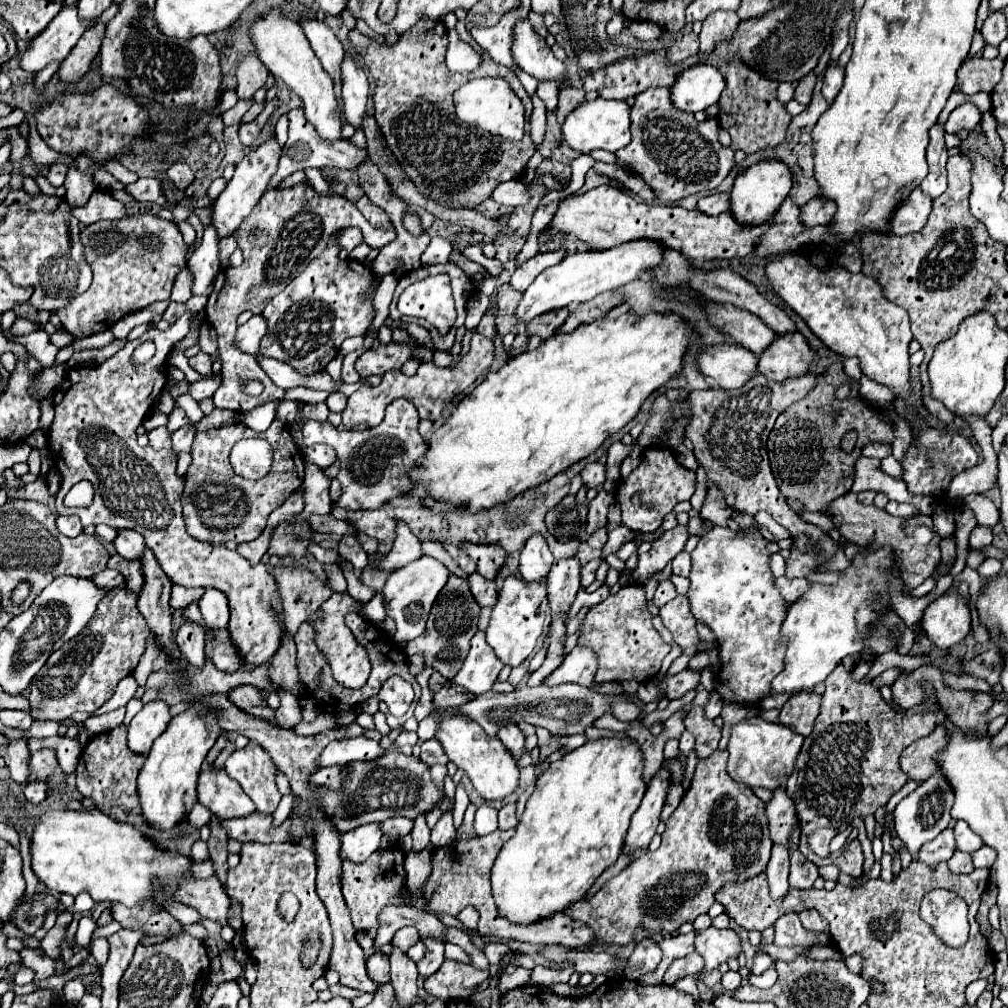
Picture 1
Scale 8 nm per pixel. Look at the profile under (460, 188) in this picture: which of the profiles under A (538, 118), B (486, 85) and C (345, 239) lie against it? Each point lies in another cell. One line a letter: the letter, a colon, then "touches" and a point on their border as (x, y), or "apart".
A: touches (531, 139)
B: touches (482, 128)
C: apart

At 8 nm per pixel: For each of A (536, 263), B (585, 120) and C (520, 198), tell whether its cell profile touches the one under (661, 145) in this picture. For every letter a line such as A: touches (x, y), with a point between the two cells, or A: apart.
A: apart
B: touches (630, 131)
C: apart

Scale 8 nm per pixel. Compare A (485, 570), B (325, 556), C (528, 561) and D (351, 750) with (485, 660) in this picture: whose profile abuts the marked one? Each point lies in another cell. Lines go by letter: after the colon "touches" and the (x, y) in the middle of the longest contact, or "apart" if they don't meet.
A: apart
B: apart
C: apart
D: apart

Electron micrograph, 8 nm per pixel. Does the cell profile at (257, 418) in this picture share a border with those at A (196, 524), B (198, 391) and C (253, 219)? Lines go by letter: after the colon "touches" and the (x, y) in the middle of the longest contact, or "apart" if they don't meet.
A: touches (253, 429)
B: apart
C: touches (256, 406)

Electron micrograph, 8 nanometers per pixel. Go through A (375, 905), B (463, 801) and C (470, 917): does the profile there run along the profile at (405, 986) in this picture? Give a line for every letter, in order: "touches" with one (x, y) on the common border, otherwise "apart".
A: apart
B: apart
C: apart

